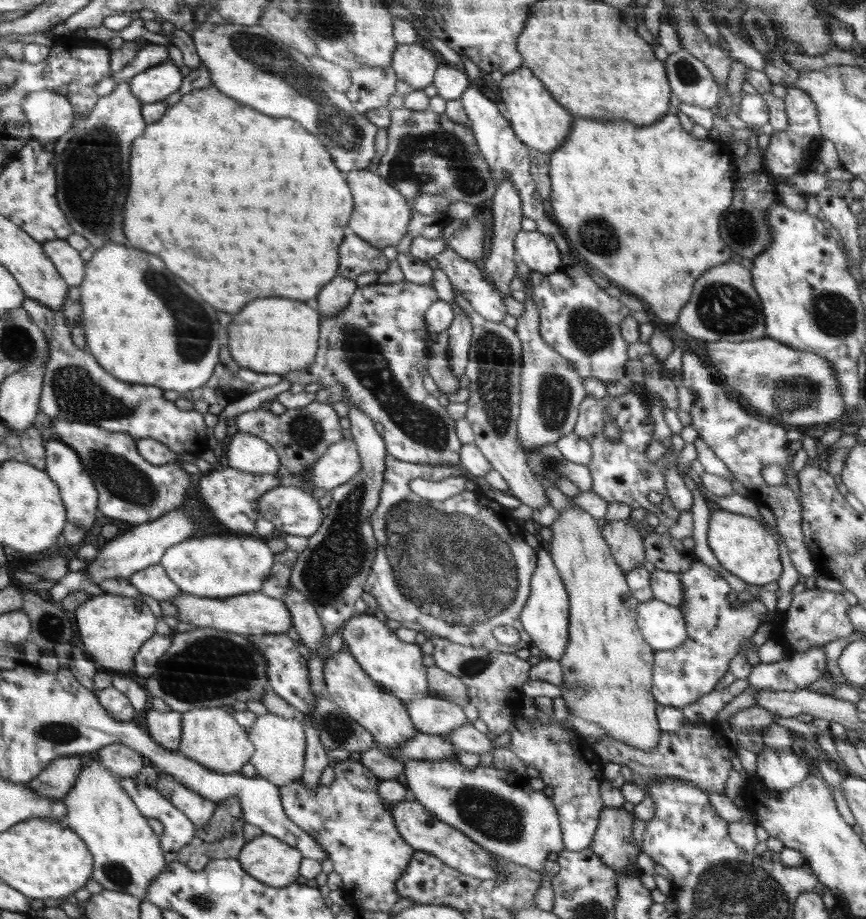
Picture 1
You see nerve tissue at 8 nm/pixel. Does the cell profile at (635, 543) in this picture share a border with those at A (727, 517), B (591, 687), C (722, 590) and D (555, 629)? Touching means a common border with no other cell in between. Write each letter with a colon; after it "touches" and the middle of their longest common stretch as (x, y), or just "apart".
A: apart
B: touches (611, 553)
C: apart
D: apart

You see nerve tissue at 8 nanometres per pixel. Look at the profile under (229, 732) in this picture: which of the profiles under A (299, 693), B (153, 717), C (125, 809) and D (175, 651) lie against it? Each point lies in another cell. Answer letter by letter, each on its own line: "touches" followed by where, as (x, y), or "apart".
A: apart
B: touches (181, 731)
C: apart
D: touches (206, 707)

